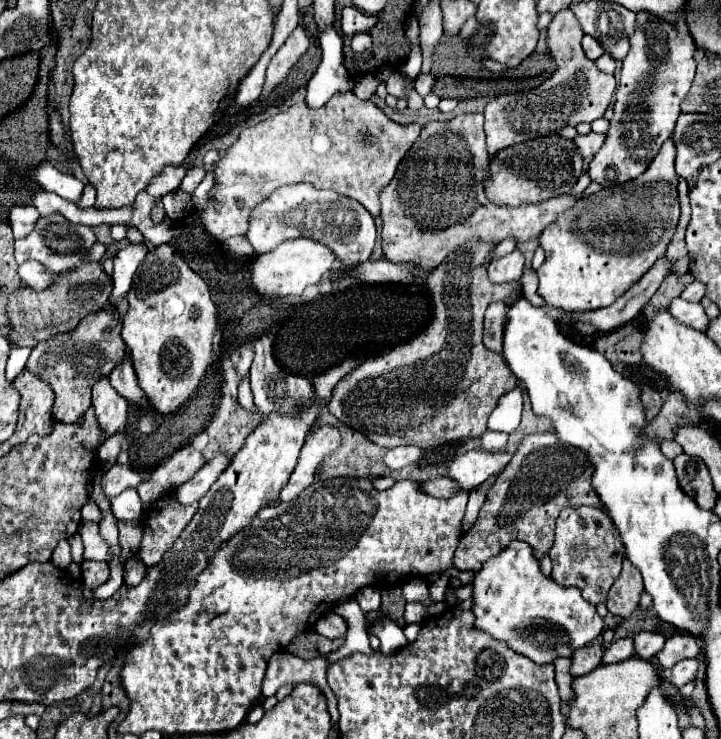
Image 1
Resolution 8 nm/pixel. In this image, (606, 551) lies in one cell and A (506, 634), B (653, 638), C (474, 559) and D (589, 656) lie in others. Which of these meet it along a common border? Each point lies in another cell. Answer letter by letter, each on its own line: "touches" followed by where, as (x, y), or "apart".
A: touches (576, 588)
B: apart
C: touches (558, 515)
D: apart

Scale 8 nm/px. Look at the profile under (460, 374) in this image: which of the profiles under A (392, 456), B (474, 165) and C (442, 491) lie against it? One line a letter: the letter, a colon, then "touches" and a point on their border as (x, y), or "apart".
A: touches (407, 445)
B: touches (454, 251)
C: apart

